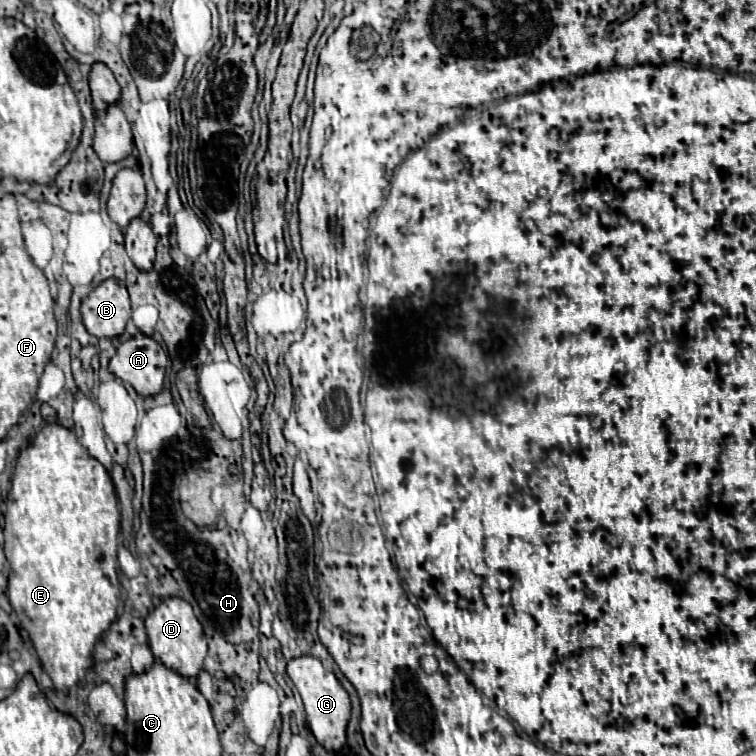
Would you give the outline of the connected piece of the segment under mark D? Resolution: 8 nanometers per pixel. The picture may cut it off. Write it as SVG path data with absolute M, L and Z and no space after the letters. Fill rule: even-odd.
M180 597L162 599L160 605L154 607L146 617L146 631L148 631L148 645L154 657L160 659L170 669L176 669L184 677L196 677L198 671L204 667L206 637L188 601Z

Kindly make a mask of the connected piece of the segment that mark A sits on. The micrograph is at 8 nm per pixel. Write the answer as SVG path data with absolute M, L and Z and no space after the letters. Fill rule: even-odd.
M142 335L142 337L132 337L118 345L116 355L110 359L110 371L118 379L130 383L138 395L156 395L160 393L164 383L166 363L168 363L168 355L164 353L164 349L152 337Z

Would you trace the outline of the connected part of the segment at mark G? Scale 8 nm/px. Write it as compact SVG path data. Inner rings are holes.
M302 655L302 657L290 659L286 673L302 695L308 727L314 733L316 741L326 751L342 749L342 745L346 743L346 723L350 719L350 697L348 697L346 689L342 687L342 683L338 681L338 677L332 671L324 669L320 659L312 657L312 655Z

